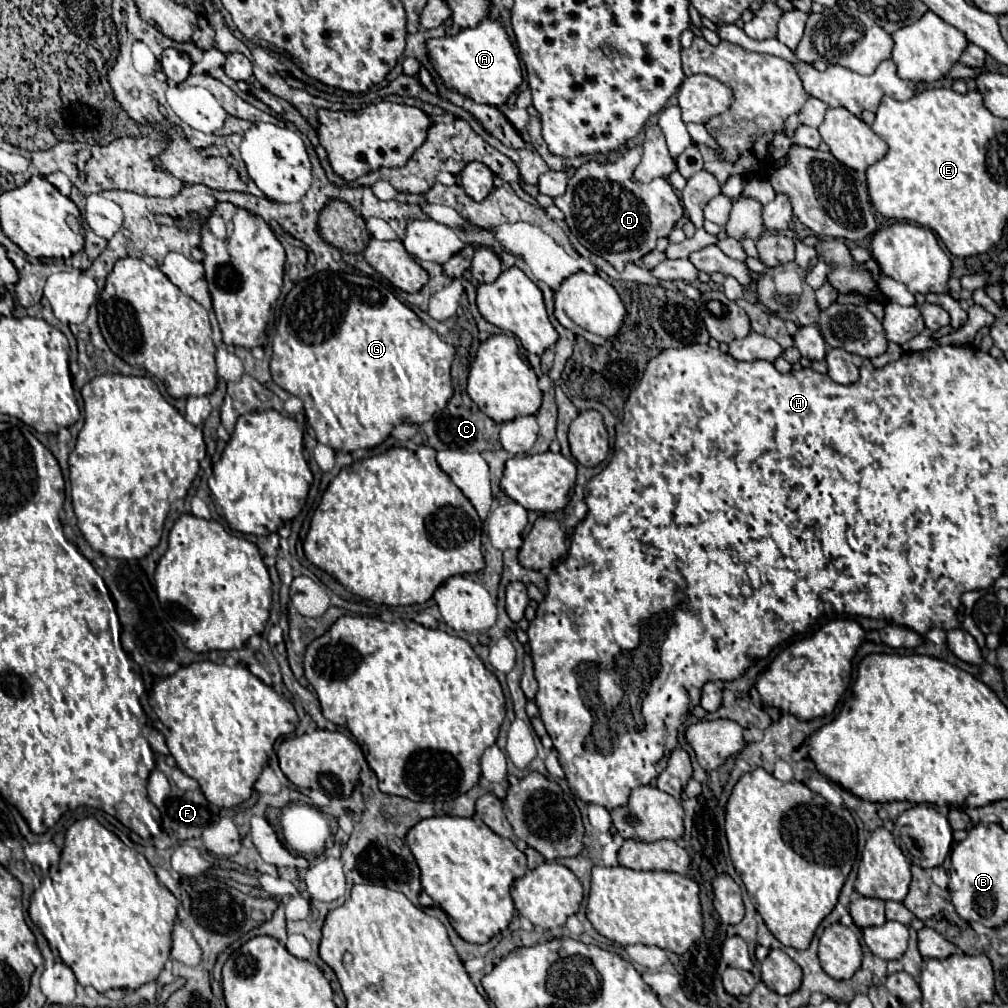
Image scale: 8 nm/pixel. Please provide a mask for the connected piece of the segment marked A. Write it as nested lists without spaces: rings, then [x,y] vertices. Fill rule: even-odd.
[[[484,20],[480,26],[460,30],[456,36],[428,40],[428,52],[444,84],[478,104],[502,106],[522,84],[520,60],[500,20]]]

